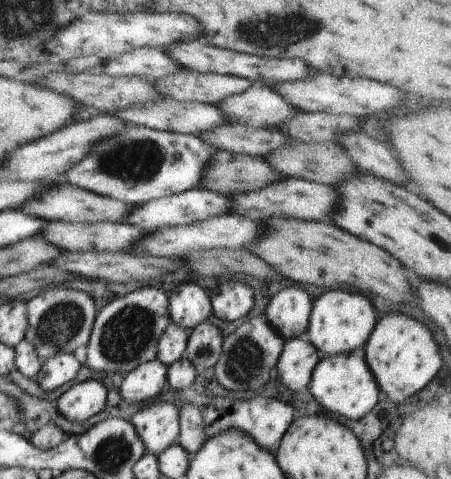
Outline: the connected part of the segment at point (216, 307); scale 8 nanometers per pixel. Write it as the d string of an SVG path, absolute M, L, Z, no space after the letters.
M231 278L220 282L209 294L213 314L228 322L245 318L254 306L252 287Z

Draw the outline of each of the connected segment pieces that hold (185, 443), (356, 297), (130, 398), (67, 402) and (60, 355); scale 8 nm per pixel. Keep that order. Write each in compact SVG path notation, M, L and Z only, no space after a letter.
M186 401L179 410L179 436L177 442L188 452L194 454L207 437L204 434L202 410L196 405Z
M339 288L328 289L313 303L305 337L323 356L343 355L364 348L375 326L374 306L366 296Z
M156 358L126 373L120 383L120 394L128 402L148 402L162 392L166 382L167 366Z
M88 378L66 390L58 399L58 410L71 421L85 421L107 405L107 392L100 379Z
M56 352L42 361L37 381L44 390L53 391L76 378L80 362L71 352Z

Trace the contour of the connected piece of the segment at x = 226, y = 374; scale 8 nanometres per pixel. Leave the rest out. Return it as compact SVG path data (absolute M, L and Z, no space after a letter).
M265 315L252 316L236 329L235 332L223 337L220 356L214 366L217 381L228 390L258 390L270 378L270 370L277 366L278 359L283 351L285 339L273 328Z

